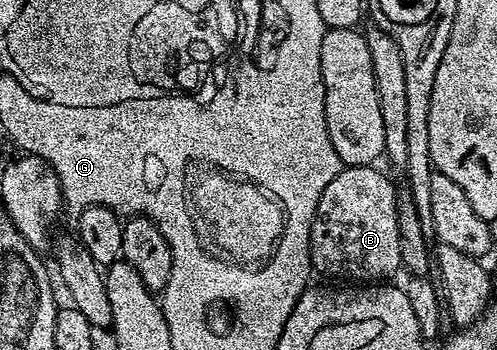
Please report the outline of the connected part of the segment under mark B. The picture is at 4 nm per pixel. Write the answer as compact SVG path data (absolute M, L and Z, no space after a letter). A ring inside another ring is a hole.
M343 166L333 180L329 180L329 188L321 192L321 200L317 204L317 212L311 229L311 265L323 274L332 274L335 278L363 278L359 280L391 280L395 273L400 273L401 236L397 224L397 189L382 174L369 166Z

